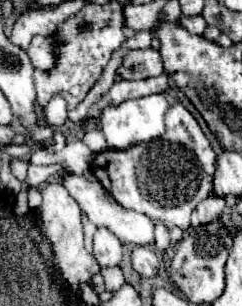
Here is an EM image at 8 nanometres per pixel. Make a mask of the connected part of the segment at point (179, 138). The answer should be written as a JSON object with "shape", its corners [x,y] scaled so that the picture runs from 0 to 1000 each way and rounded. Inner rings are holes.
{"shape":[[[748,337],[698,350],[682,402],[690,422],[657,454],[525,493],[442,487],[409,500],[384,526],[384,565],[401,585],[450,585],[450,611],[434,618],[517,683],[599,696],[632,722],[665,709],[690,742],[731,735],[773,755],[789,742],[789,690],[880,624],[888,493],[806,382]]]}

